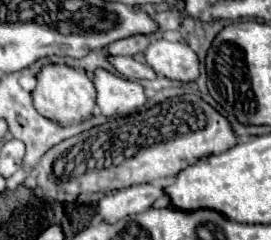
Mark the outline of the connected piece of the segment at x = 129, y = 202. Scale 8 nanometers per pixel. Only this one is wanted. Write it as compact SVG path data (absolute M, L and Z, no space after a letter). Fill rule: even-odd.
M150 183L120 189L118 193L100 199L98 217L106 219L108 223L116 223L126 215L134 215L150 209L152 203L162 195L164 195L164 187L160 189L160 185L150 185Z

